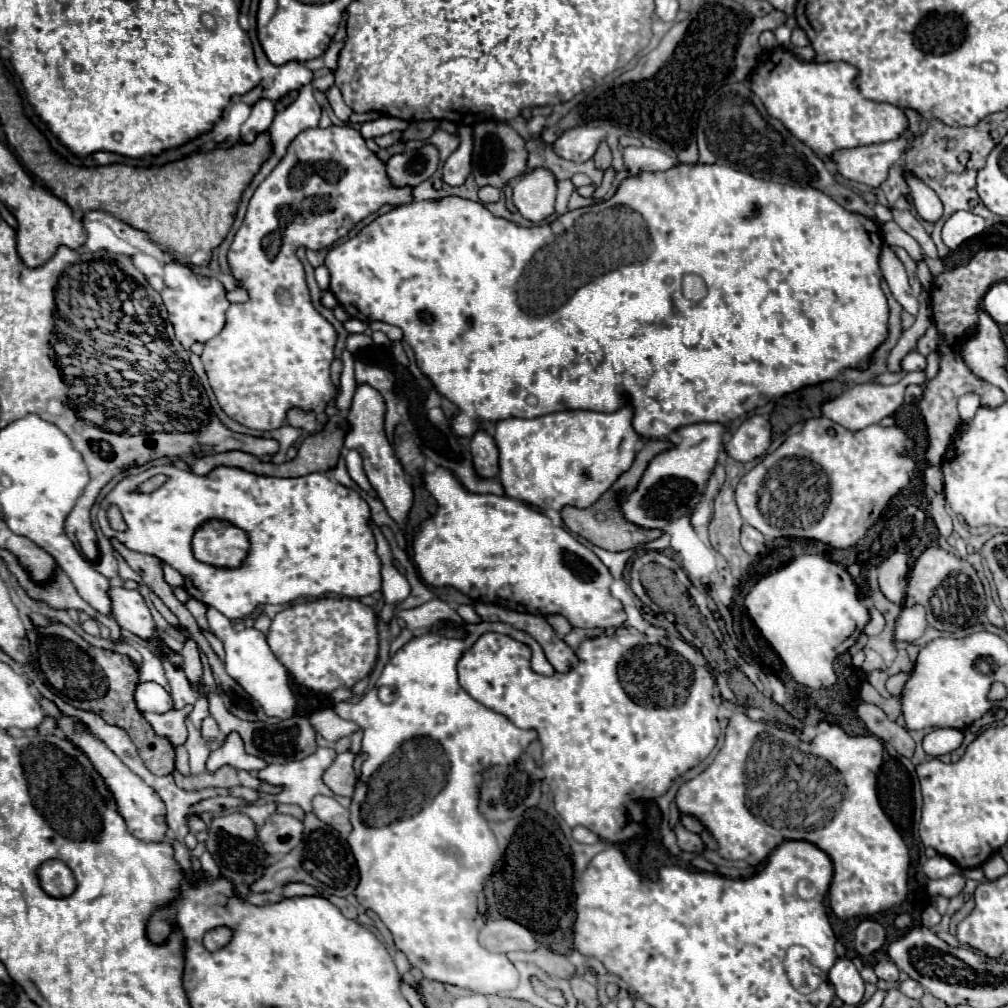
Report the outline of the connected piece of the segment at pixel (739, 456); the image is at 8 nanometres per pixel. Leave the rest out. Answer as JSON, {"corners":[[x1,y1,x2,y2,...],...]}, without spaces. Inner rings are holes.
{"corners":[[750,416,726,444,728,456,746,464,766,454,770,446,770,422,762,416]]}

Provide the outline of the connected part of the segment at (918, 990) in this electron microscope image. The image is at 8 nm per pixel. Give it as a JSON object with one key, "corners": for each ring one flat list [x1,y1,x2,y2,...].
{"corners":[[908,978,908,980,904,980,904,982,900,984,900,992,906,994,908,998,922,998,922,994,924,994,922,986,920,986,916,980,912,980,912,978]]}

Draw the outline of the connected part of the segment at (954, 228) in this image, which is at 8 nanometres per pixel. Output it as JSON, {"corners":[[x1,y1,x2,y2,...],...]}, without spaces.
{"corners":[[960,210,960,212,954,212,944,228,942,228,942,240,948,248,958,248,964,240,980,234,984,230,984,218,972,214,972,212,966,212,966,210]]}

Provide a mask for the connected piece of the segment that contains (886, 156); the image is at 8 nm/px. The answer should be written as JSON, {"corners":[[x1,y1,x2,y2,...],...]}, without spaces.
{"corners":[[908,134,894,142,870,144,862,148,842,148,830,158,836,164,836,172,848,180,862,182,866,186,880,186,888,178,888,170,910,148,912,138]]}

